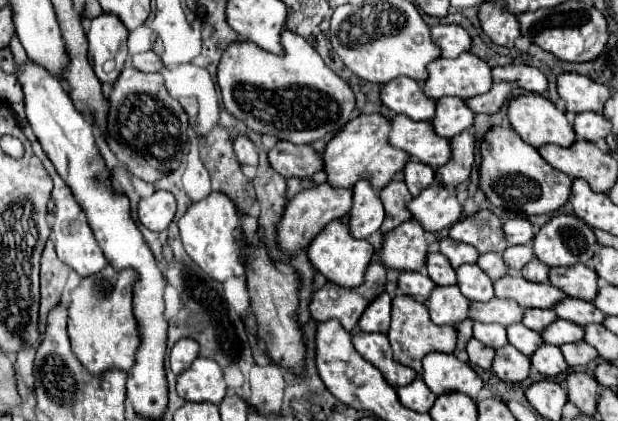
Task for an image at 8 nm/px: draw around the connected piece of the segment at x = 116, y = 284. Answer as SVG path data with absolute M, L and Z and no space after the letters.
M107 265L97 275L83 277L81 285L71 291L69 313L69 339L71 349L81 361L81 365L95 377L101 377L105 371L121 369L129 371L135 363L135 349L139 347L137 321L133 317L133 281L135 273L131 269L115 271Z

